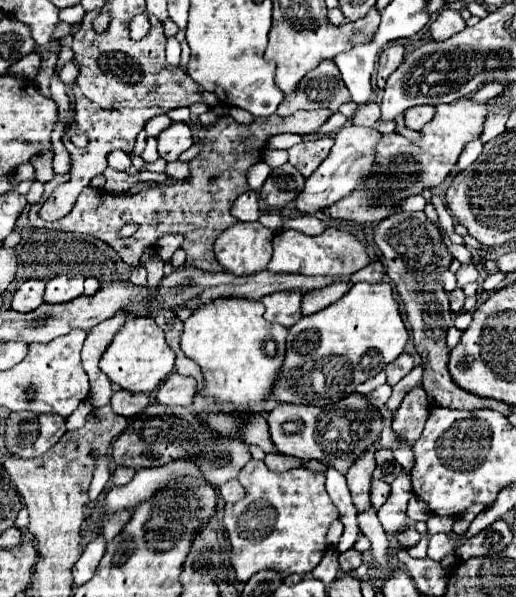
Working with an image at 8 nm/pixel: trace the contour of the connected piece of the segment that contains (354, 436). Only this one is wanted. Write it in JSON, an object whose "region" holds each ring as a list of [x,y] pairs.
{"region":[[[351,394],[341,402],[325,408],[303,406],[303,404],[301,406],[281,404],[267,414],[269,434],[277,452],[295,456],[299,460],[325,462],[325,466],[331,466],[341,474],[347,474],[355,458],[363,454],[371,444],[379,442],[383,422],[385,420],[379,416],[379,412],[371,408],[367,398],[361,394]]]}

